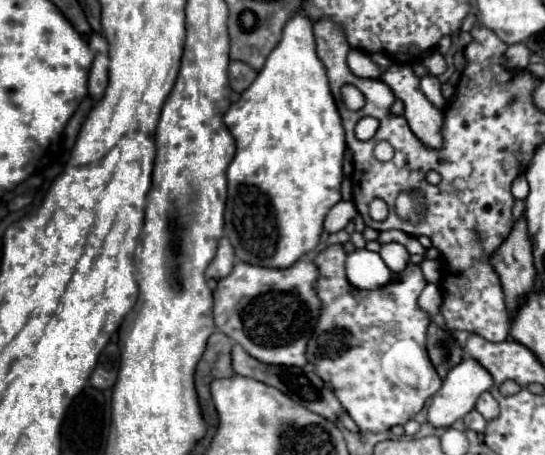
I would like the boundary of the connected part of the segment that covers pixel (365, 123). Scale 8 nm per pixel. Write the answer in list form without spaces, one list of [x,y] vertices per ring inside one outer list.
[[[364,117],[356,125],[355,134],[360,140],[369,140],[374,136],[379,127],[379,122],[373,117]]]

